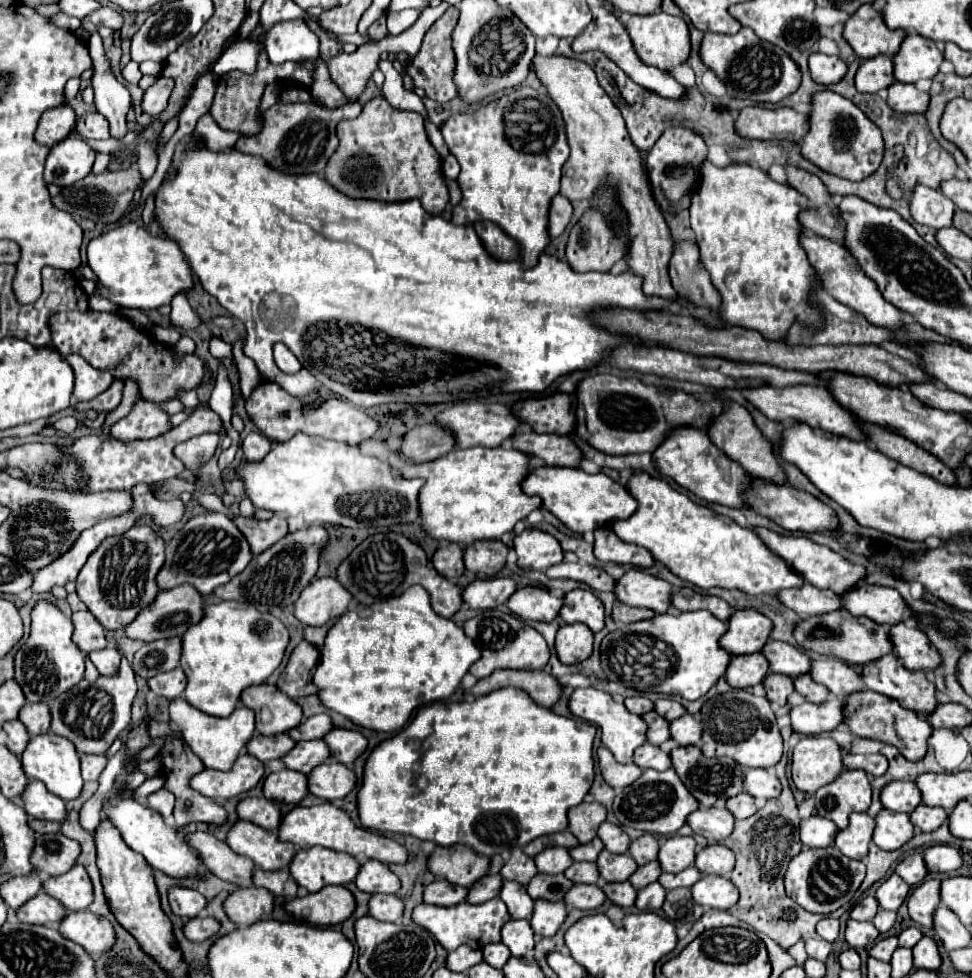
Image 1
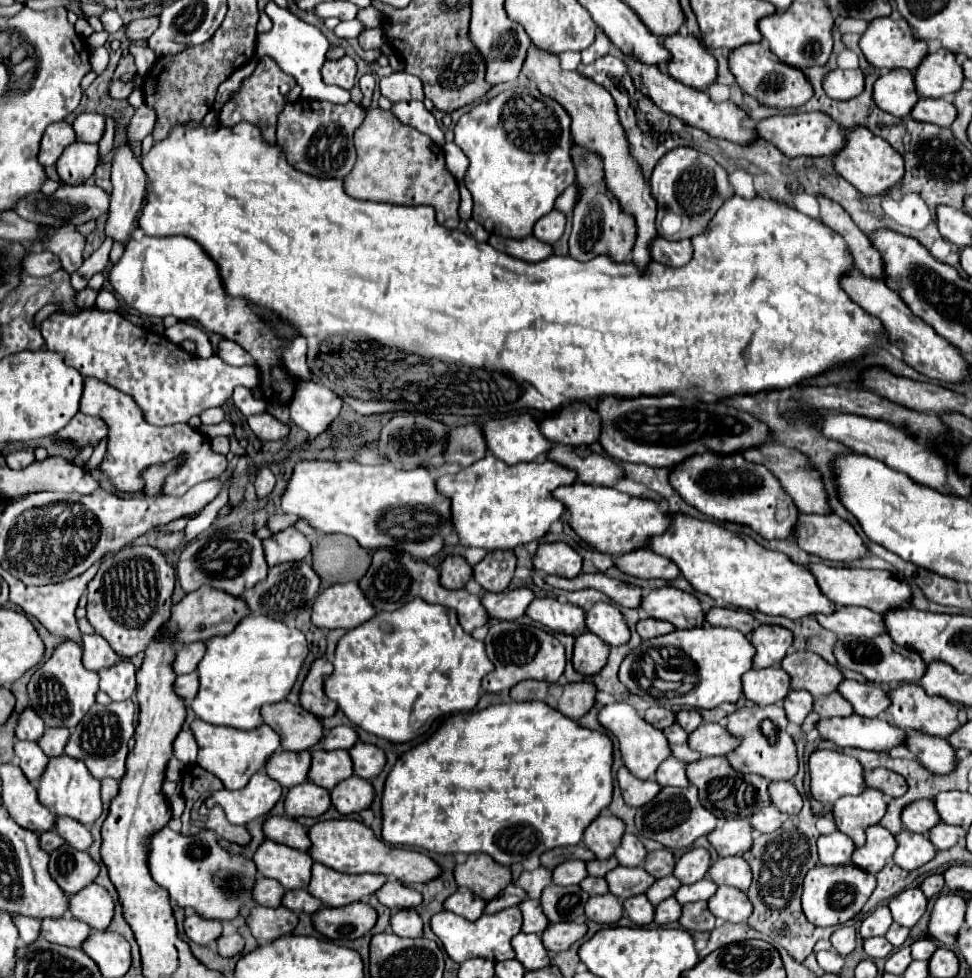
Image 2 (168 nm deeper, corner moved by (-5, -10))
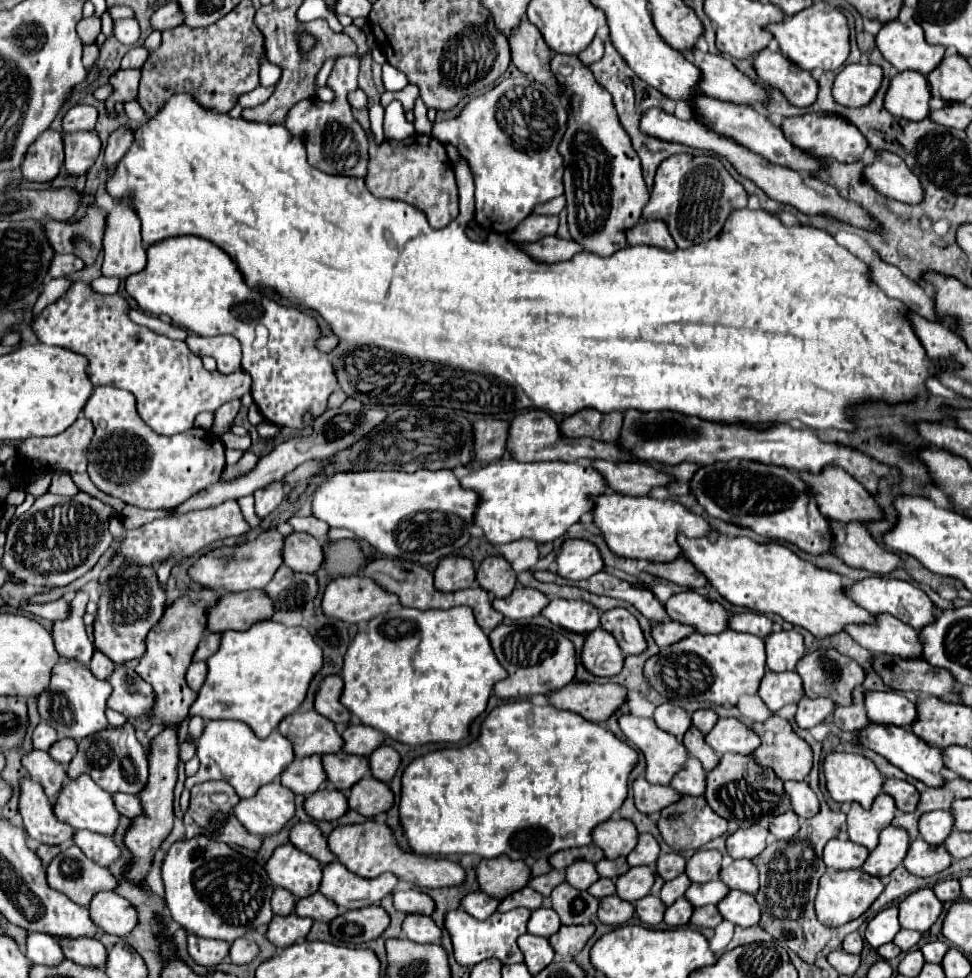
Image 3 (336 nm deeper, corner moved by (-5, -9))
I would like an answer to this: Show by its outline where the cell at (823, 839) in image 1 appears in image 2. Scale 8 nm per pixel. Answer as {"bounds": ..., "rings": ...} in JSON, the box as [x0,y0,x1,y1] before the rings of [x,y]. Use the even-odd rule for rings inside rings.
{"bounds":[817,831,855,865],"rings":[[[841,831],[821,835],[817,847],[819,847],[819,861],[823,865],[847,865],[855,851],[855,843]]]}

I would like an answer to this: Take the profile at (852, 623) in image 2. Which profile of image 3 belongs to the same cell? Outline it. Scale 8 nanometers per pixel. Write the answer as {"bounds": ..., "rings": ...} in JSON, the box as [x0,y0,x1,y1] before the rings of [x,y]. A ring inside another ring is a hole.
{"bounds":[845,614,921,658],"rings":[[[875,614],[875,624],[851,624],[845,632],[869,652],[887,652],[901,658],[921,656],[921,644],[915,628],[891,614]]]}

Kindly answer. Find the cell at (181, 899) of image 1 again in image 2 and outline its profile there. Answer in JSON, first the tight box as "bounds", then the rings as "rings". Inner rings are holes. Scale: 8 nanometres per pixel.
{"bounds":[185,913,221,945],"rings":[[[189,913],[185,917],[185,933],[191,941],[195,941],[197,945],[213,945],[219,937],[221,937],[221,923],[219,921],[199,921],[199,917],[195,917],[195,913]]]}

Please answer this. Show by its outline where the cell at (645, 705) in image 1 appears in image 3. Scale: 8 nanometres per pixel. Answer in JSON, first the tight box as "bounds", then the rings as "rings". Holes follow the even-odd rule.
{"bounds":[653,704,691,738],"rings":[[[673,704],[657,706],[655,714],[653,714],[653,720],[661,730],[665,730],[665,732],[677,736],[677,738],[681,738],[687,732],[687,728],[691,726],[689,714],[683,708],[673,706]]]}

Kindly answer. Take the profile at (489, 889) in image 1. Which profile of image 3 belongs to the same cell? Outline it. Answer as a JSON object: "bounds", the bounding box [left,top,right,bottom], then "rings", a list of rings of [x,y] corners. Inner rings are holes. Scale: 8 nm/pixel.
{"bounds":[497,886,543,912],"rings":[[[526,886],[523,890],[519,890],[515,894],[507,896],[505,900],[501,900],[501,904],[499,904],[497,910],[499,912],[509,912],[509,910],[519,907],[535,910],[535,908],[541,906],[541,898],[543,896],[539,896],[539,892],[535,892],[533,888]]]}

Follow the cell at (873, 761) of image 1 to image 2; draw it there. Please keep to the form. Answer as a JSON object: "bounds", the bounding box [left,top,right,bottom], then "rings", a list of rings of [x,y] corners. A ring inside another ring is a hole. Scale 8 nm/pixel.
{"bounds":[865,769,907,797],"rings":[[[875,769],[867,773],[865,781],[867,781],[867,787],[873,787],[889,797],[901,797],[907,793],[907,781],[887,769]]]}

